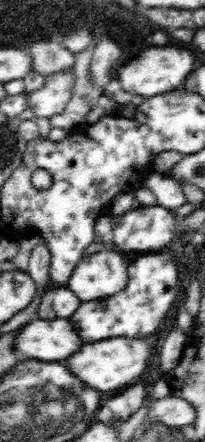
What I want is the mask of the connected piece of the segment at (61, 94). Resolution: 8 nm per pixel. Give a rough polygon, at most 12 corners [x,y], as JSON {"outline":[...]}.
{"outline":[[72,68],[46,74],[30,93],[36,117],[60,114],[73,97]]}

